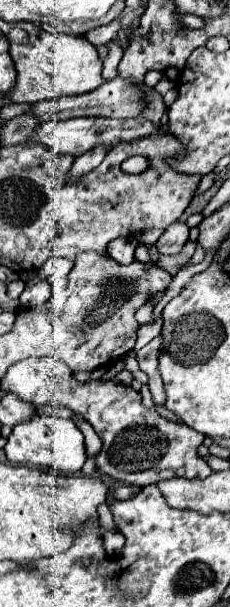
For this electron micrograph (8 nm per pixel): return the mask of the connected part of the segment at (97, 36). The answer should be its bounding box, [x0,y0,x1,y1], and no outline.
[86,18,120,47]

